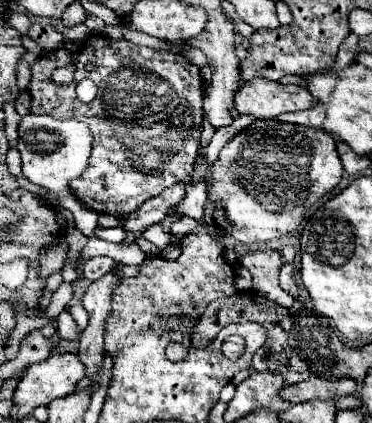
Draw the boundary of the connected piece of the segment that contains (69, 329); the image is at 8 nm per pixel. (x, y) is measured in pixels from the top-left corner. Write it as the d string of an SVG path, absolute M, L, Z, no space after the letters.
M64 310L58 316L58 334L60 334L62 340L70 340L70 342L72 340L78 342L80 334L82 334L82 330L78 330L78 326L76 326L76 322L74 322L74 318L72 318L68 310Z

